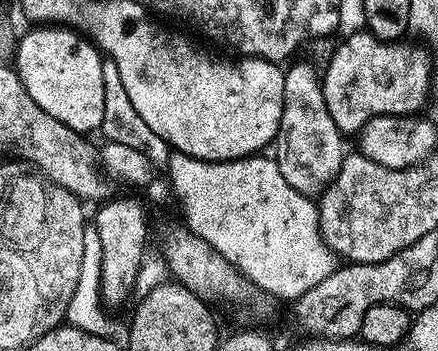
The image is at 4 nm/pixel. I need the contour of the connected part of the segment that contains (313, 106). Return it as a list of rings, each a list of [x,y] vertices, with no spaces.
[[[306,60],[299,61],[293,61],[293,66],[284,70],[284,103],[280,131],[274,143],[274,159],[291,187],[305,196],[319,196],[332,183],[342,164],[346,138],[326,108],[321,75]]]

